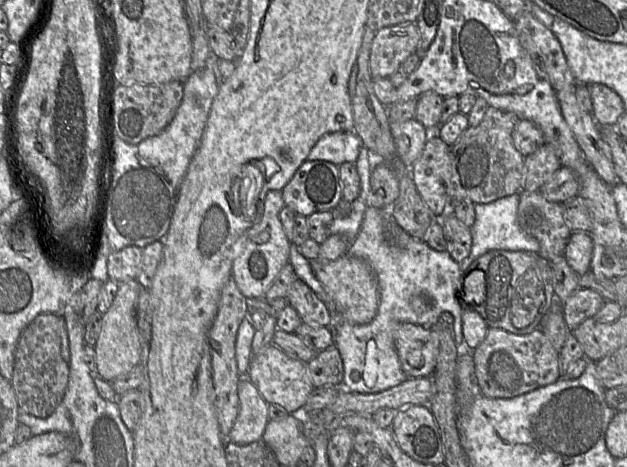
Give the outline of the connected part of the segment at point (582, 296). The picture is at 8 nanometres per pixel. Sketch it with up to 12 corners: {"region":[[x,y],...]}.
{"region":[[577,289],[562,304],[573,332],[593,317],[605,299],[591,289]]}

